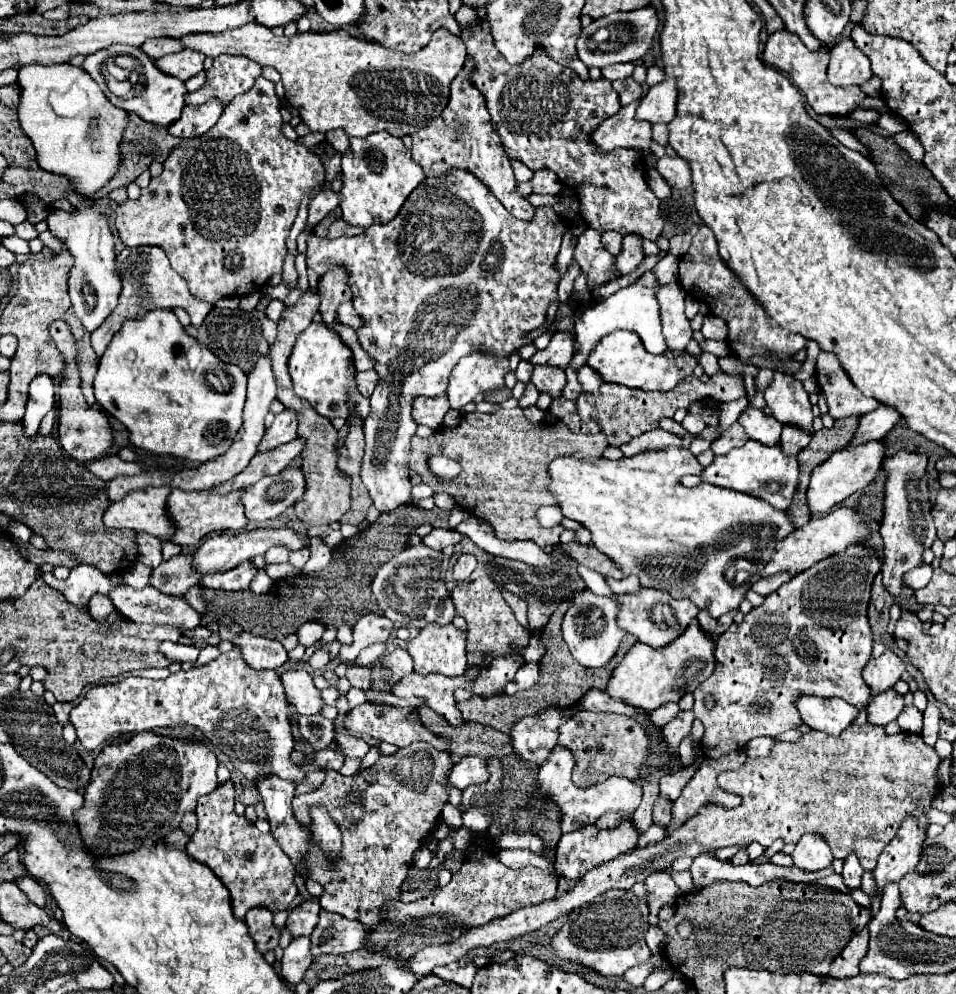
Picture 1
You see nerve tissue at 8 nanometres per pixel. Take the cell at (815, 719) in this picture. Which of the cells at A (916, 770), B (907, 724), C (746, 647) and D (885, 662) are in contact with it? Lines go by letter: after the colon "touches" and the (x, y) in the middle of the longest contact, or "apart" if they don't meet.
A: touches (830, 734)
B: apart
C: touches (822, 696)
D: apart

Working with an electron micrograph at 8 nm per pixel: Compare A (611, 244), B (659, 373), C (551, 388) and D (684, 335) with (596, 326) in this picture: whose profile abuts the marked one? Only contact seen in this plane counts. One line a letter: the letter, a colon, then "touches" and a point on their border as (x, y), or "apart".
A: apart
B: touches (629, 330)
C: touches (565, 381)
D: touches (660, 317)

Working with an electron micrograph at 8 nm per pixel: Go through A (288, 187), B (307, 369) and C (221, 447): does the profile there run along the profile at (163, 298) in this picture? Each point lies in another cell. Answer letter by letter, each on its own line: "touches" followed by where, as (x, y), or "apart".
A: touches (174, 269)
B: apart
C: touches (129, 319)

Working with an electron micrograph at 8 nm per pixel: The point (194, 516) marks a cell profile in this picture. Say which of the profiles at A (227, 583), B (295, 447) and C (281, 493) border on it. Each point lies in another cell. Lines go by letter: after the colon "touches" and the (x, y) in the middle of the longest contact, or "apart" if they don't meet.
A: apart
B: touches (226, 492)
C: touches (243, 506)

